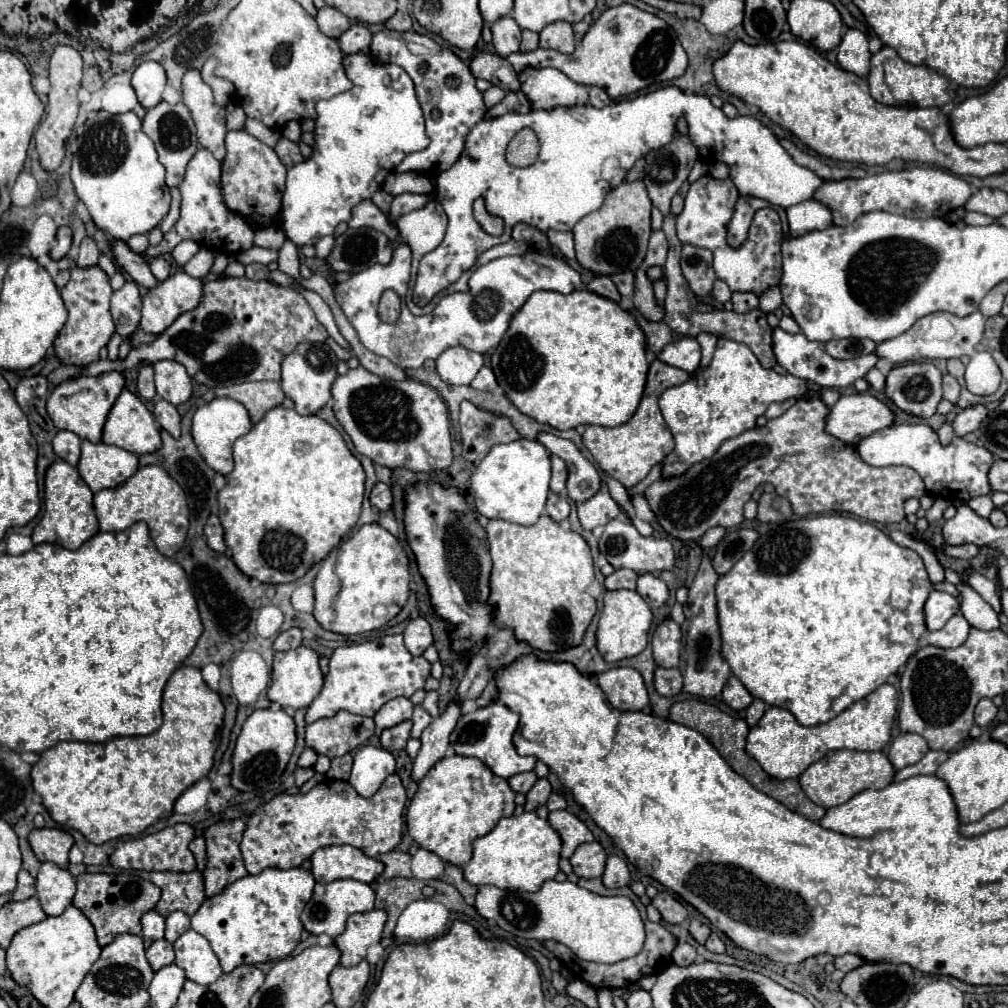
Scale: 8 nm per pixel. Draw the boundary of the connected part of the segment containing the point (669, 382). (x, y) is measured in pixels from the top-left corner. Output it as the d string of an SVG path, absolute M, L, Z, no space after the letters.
M656 359L648 371L646 389L642 395L644 399L640 401L636 413L632 415L632 419L628 423L618 425L618 427L600 427L600 425L586 427L586 431L582 435L584 445L594 455L596 463L600 465L600 469L604 473L618 479L624 487L632 487L632 485L640 483L650 473L650 469L654 465L658 465L674 449L674 439L672 439L672 433L660 413L658 399L666 389L670 389L674 385L682 385L688 379L690 379L690 375L686 371L670 367L670 365Z

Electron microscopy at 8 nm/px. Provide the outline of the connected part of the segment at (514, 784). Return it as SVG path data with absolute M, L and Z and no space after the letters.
M526 771L526 773L518 773L514 777L508 779L510 787L516 791L516 793L528 793L532 789L532 785L536 783L536 773L534 771Z

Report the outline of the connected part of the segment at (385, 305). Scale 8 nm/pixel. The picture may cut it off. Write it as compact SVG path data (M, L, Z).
M384 293L378 307L378 317L384 323L396 323L400 317L400 297L396 293Z

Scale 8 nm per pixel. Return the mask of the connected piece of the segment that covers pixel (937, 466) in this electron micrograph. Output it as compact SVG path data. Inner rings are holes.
M916 423L916 425L892 425L882 431L876 431L868 437L864 437L858 443L858 453L860 457L874 467L890 467L890 465L904 465L914 469L926 483L926 491L942 497L950 503L954 501L970 501L978 495L990 495L990 483L988 483L988 471L994 463L992 453L988 449L964 441L962 437L954 437L948 445L940 443L938 433L926 425L926 423Z

